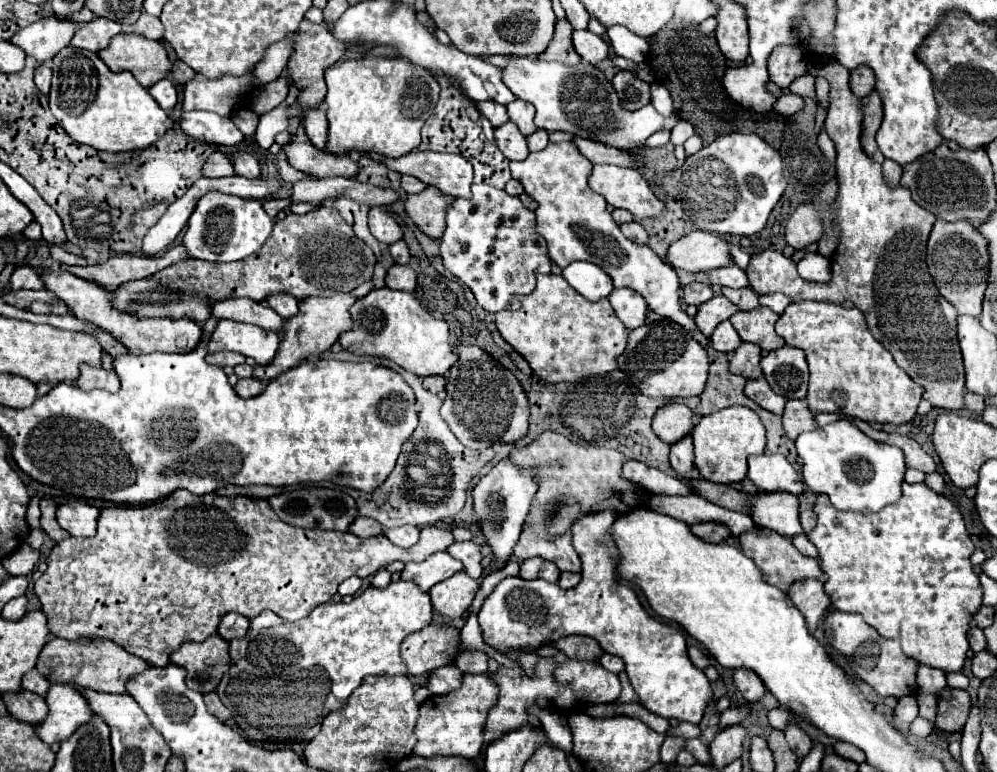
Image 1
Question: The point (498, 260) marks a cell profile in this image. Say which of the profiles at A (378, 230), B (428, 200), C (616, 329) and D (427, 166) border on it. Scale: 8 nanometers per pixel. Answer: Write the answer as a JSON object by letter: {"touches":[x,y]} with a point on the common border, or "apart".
{"A":"apart","B":{"touches":[445,217]},"C":{"touches":[524,295]},"D":{"touches":[465,197]}}

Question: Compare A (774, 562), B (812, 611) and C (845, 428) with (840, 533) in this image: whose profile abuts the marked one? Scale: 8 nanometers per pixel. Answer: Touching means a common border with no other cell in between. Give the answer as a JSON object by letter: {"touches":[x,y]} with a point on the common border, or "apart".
{"A":{"touches":[821,569]},"B":{"touches":[827,593]},"C":{"touches":[862,510]}}

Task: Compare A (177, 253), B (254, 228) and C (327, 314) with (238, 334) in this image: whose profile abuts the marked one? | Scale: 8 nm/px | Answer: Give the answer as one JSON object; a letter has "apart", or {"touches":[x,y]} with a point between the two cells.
{"A":"apart","B":"apart","C":{"touches":[272,358]}}

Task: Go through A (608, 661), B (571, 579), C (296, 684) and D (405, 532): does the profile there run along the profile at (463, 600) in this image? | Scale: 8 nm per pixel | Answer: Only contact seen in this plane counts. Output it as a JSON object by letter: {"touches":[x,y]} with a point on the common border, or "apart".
{"A":"apart","B":"apart","C":{"touches":[431,601]},"D":"apart"}

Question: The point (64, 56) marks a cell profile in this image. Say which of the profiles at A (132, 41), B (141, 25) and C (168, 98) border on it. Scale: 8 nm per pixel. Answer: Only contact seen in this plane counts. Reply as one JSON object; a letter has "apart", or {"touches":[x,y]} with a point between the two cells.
{"A":{"touches":[121,70]},"B":"apart","C":{"touches":[156,101]}}

